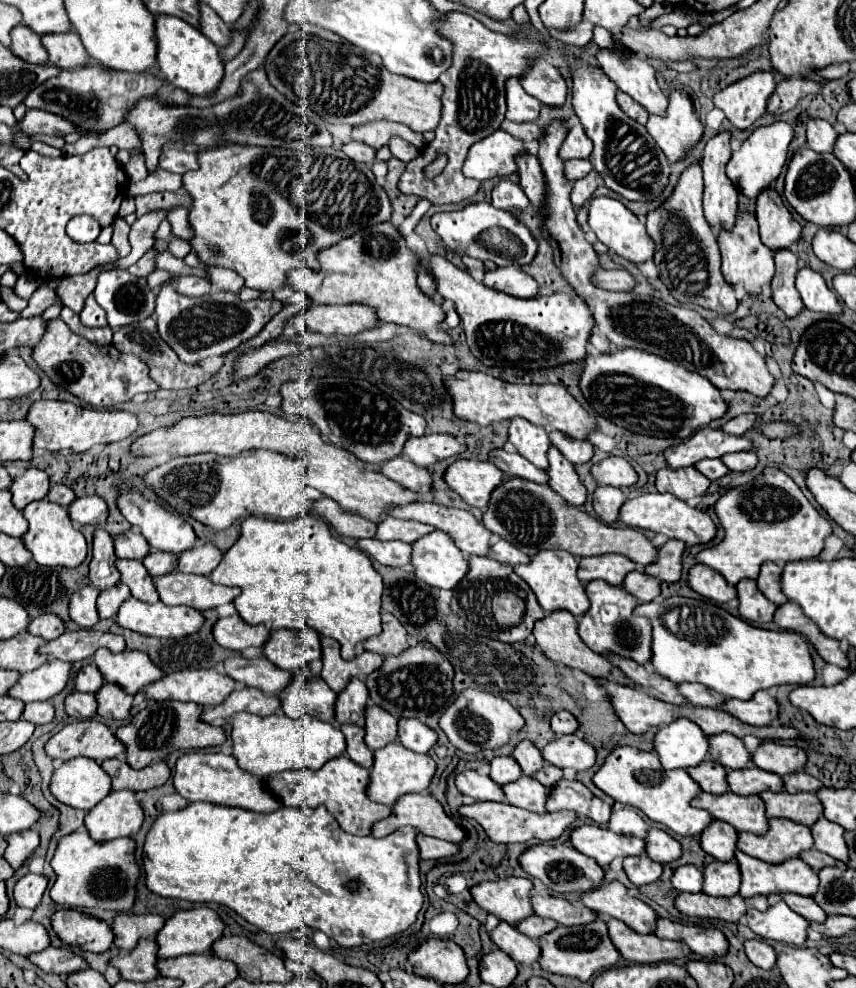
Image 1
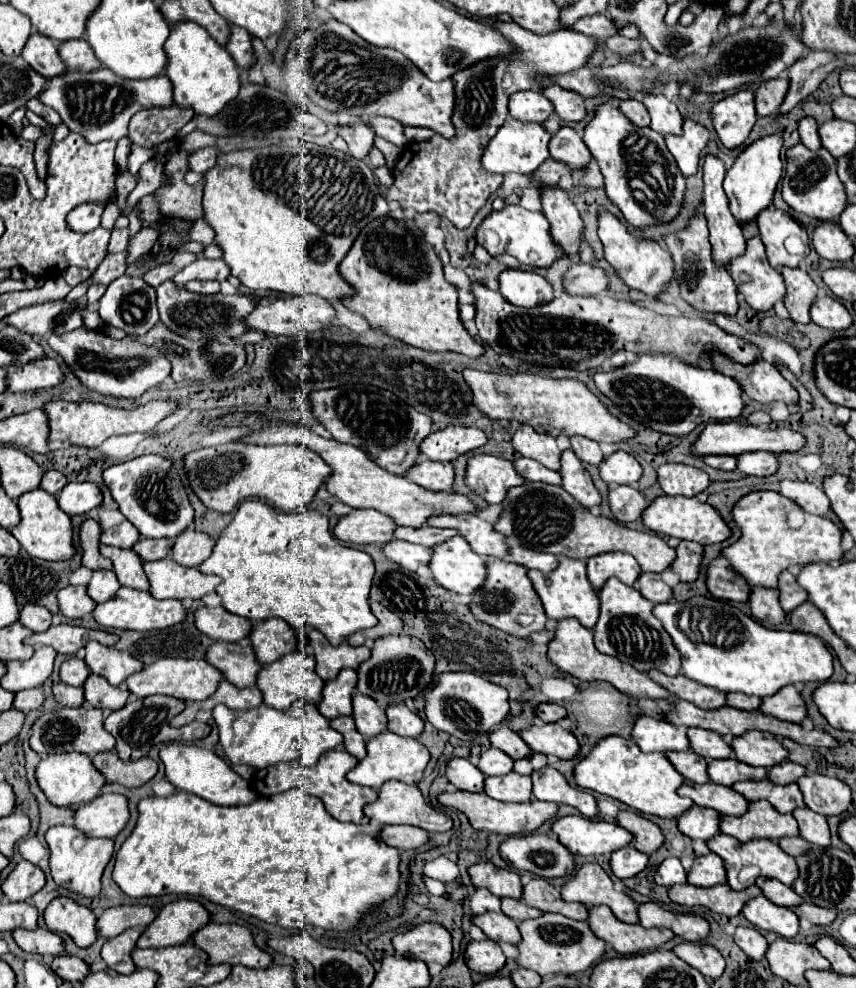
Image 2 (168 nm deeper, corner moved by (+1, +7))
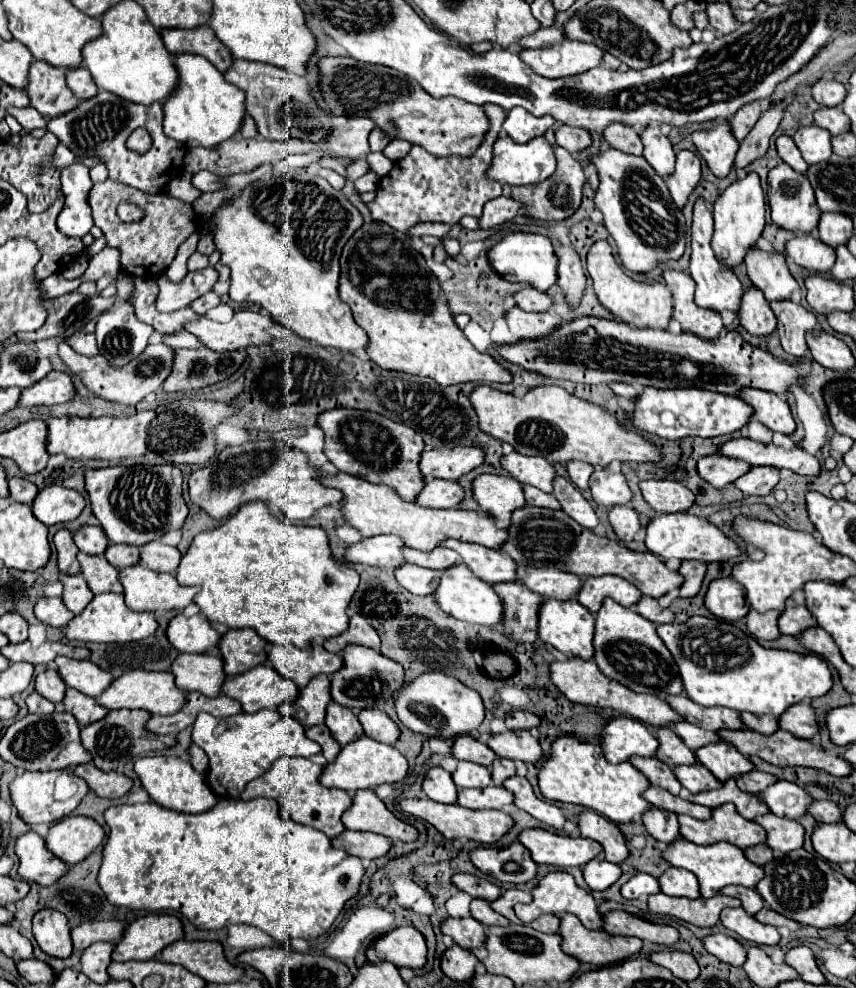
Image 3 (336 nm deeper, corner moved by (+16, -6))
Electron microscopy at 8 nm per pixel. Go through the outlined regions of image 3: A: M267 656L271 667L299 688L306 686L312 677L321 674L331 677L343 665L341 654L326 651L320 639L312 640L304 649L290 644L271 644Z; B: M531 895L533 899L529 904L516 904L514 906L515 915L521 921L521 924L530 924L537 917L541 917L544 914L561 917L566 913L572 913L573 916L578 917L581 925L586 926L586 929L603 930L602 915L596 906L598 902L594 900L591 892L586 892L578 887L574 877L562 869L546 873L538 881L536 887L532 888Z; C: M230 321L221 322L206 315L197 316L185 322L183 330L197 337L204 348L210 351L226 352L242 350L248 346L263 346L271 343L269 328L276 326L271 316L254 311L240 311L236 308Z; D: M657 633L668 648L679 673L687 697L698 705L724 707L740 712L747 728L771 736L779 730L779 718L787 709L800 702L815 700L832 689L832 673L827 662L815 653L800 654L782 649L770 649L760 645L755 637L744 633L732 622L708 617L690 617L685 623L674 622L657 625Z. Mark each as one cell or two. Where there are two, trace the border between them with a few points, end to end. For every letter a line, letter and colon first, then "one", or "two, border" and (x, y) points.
A: one
B: one
C: one
D: two, border (740, 712), (747, 711), (757, 715), (769, 713), (779, 717)

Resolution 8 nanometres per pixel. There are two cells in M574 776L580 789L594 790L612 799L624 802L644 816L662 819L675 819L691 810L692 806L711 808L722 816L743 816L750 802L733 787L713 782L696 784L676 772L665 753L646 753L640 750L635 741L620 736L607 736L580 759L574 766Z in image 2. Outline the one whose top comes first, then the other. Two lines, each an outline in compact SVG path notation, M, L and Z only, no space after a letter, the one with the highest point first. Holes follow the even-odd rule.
M607 736L580 759L574 766L574 776L580 789L594 790L612 799L624 802L644 816L662 819L675 819L687 813L694 802L678 793L685 778L676 772L665 753L646 753L640 750L635 741L620 736Z
M684 780L680 785L679 795L694 802L694 805L716 810L722 816L743 816L746 814L750 802L743 794L733 790L733 787L722 786L713 782L696 784Z

